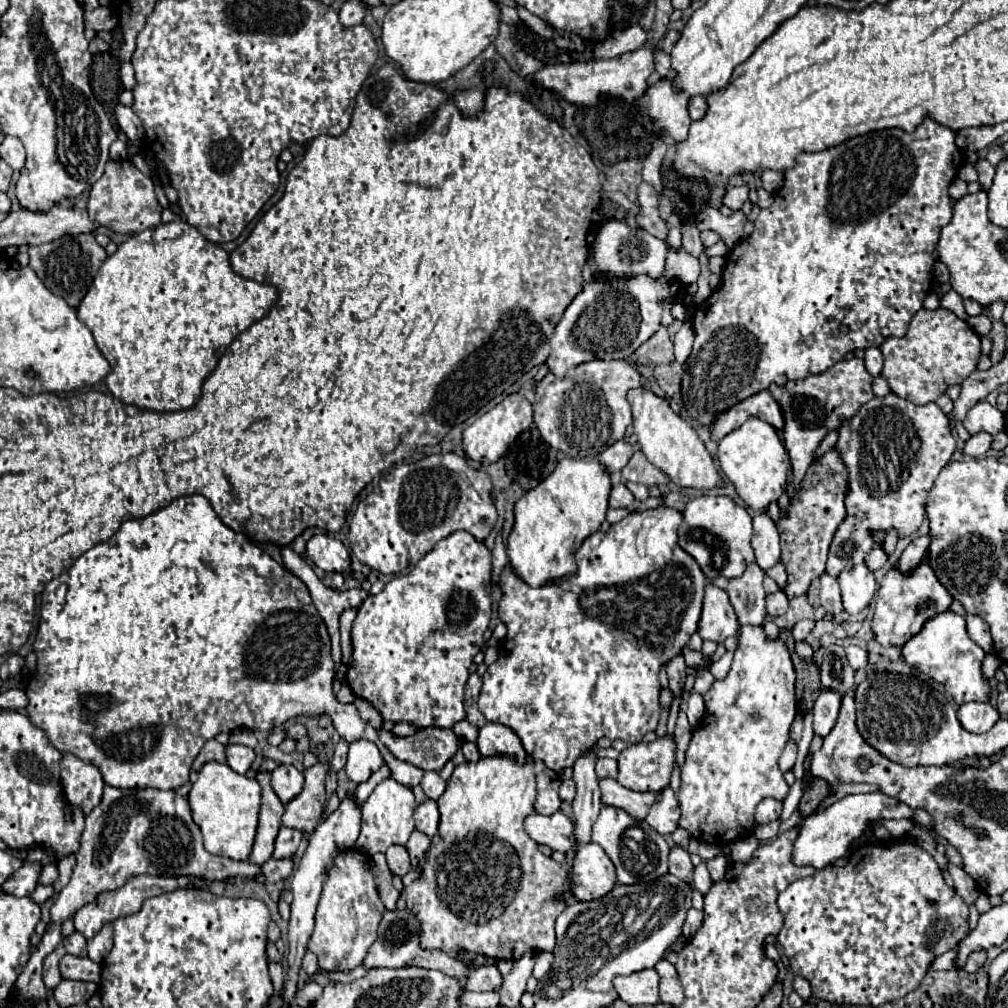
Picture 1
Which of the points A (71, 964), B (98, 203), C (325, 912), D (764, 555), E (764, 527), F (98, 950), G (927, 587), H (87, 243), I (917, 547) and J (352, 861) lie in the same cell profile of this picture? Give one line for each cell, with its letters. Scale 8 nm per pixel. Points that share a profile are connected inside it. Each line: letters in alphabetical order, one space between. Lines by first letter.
A
B
C J
D E
F
G
H
I

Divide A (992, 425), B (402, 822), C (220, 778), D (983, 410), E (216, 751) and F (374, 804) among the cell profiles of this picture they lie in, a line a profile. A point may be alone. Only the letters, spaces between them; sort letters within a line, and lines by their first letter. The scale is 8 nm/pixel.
A D
B F
C
E

